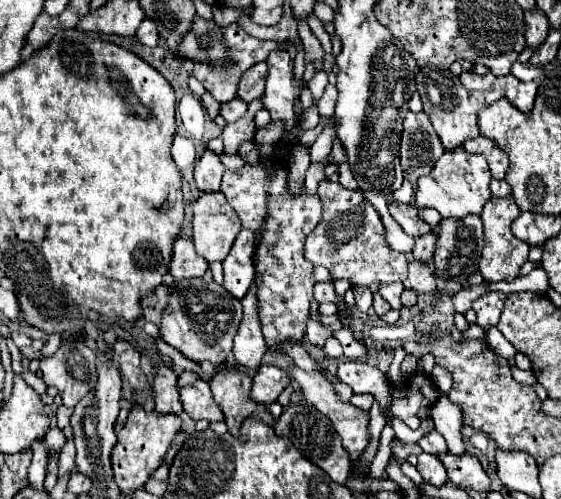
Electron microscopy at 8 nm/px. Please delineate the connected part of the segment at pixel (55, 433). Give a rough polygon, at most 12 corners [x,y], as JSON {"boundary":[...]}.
{"boundary":[[58,427],[46,431],[44,443],[48,457],[62,451],[66,437]]}

